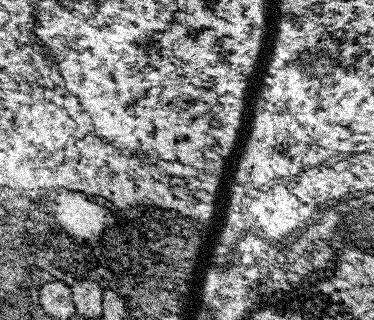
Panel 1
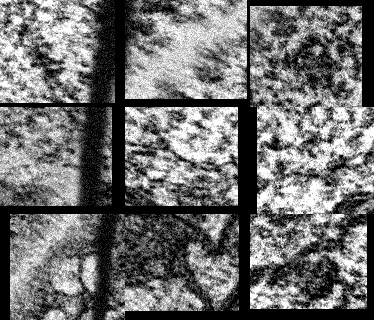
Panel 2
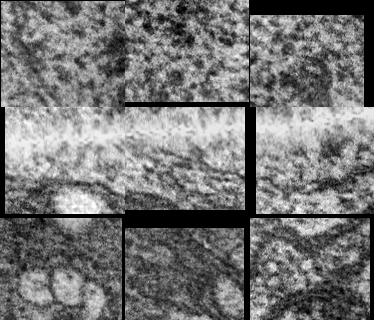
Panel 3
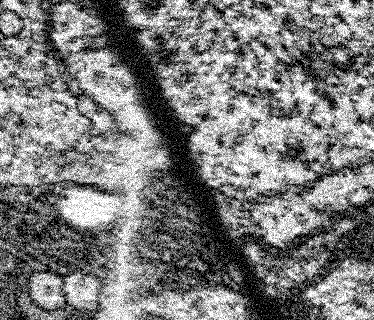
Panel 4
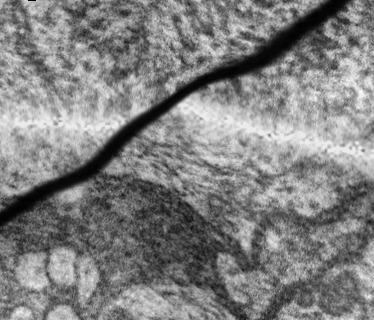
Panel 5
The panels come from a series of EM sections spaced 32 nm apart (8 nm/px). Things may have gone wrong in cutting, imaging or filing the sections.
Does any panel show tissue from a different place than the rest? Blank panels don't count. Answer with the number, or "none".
none

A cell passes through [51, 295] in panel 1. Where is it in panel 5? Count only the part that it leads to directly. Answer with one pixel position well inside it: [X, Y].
[31, 273]

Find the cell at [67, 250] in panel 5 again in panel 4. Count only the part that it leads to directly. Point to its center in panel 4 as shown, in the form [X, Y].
[81, 290]

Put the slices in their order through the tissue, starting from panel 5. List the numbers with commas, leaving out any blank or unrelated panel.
5, 2, 3, 1, 4

